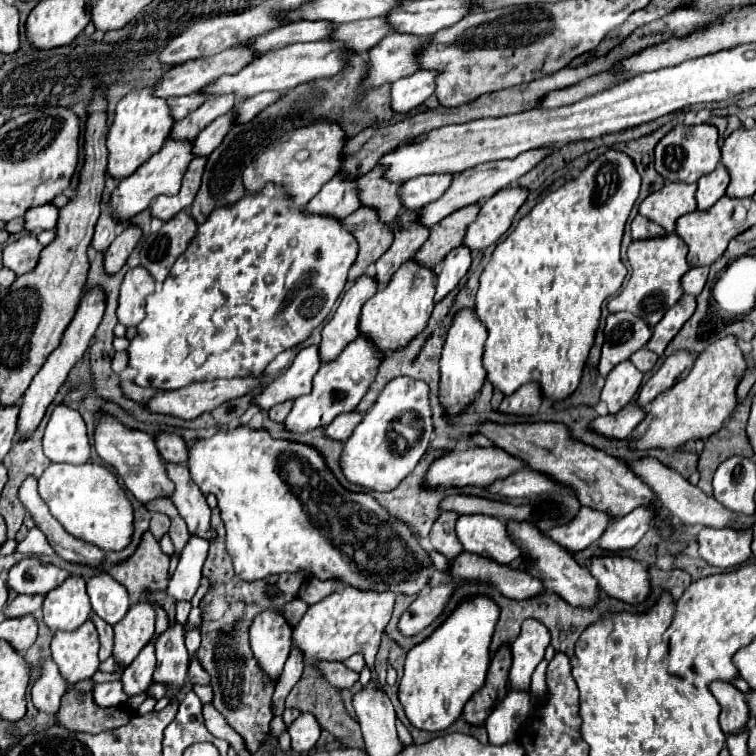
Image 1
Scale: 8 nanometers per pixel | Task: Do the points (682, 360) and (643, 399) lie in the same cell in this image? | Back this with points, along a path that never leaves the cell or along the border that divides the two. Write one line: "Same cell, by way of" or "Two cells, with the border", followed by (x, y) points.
Same cell, by way of (665, 380)

